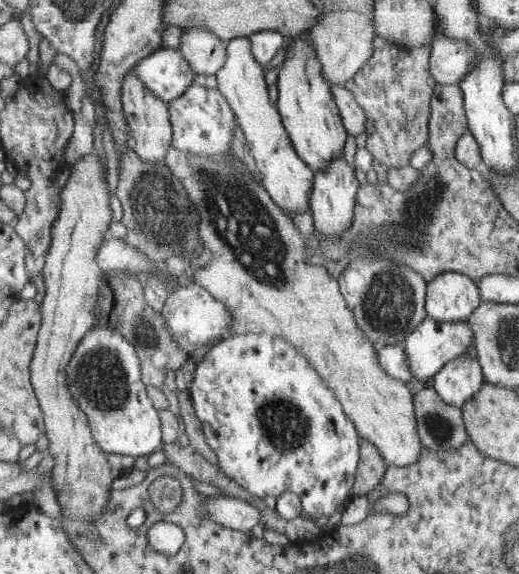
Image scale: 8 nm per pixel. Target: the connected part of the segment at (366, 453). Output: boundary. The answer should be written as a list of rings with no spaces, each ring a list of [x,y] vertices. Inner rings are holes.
[[[361,438],[360,444],[361,461],[352,493],[367,496],[380,486],[389,465],[383,455],[379,453],[379,449],[371,441],[365,441],[365,439]]]

